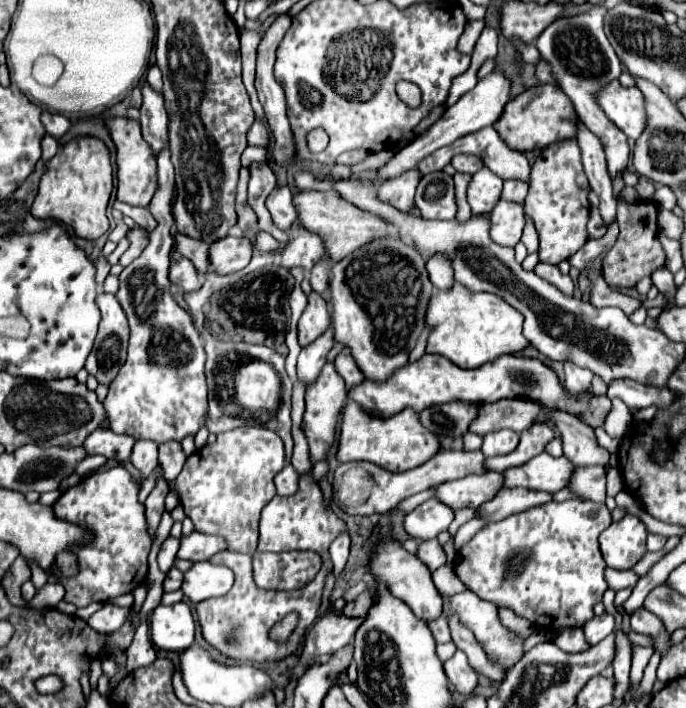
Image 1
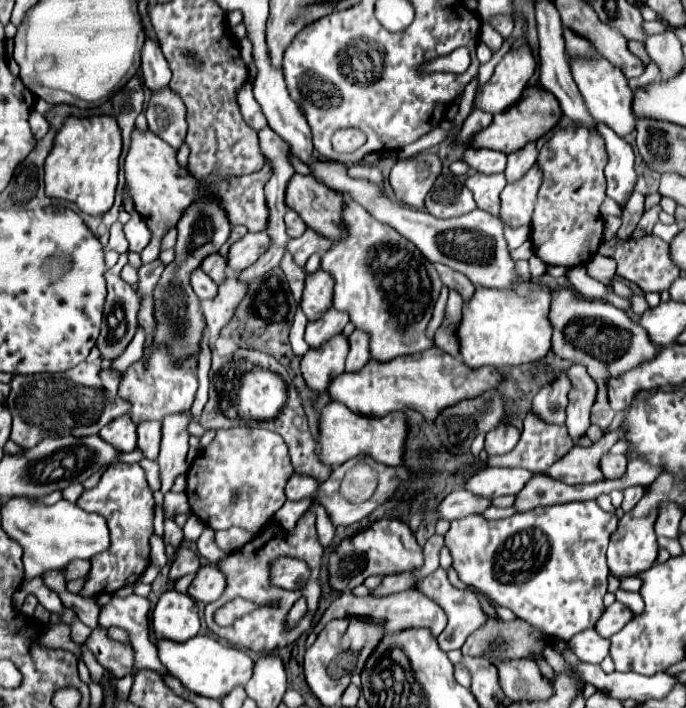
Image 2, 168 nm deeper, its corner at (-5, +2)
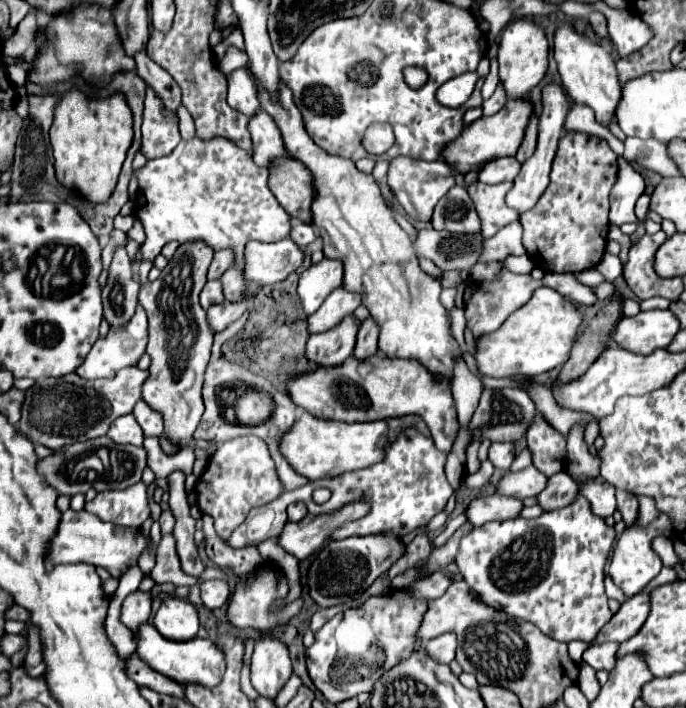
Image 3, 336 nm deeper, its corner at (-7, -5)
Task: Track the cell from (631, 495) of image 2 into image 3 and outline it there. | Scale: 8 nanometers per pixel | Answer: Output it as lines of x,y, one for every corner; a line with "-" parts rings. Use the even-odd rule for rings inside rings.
617,490
617,510
621,512
625,526
627,526
627,528
633,526
633,524
637,522
637,516
639,516
637,496
629,492
629,498
627,498
627,492
625,492
625,490

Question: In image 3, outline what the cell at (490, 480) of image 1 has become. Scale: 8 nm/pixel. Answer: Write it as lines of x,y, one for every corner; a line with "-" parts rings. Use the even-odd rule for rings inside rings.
529,466
521,472
505,472
505,476
497,486
497,492
525,500
529,496
537,496
545,486
547,486
547,476
541,474
535,466

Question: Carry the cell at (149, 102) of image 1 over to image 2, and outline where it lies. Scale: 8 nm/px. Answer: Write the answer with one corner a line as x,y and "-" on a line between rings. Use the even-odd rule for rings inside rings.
147,39
143,45
143,59
141,61
143,61
143,65
141,65
143,85
149,91
159,91
159,87
169,85
171,71
169,71
169,65
167,65
159,45
155,45
153,41

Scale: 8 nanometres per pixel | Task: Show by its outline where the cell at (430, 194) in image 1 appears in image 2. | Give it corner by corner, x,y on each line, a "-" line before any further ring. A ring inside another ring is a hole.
441,173
439,179
433,183
431,191
427,193
425,207
433,217
459,217
473,211
477,205
473,201
471,191
461,183
459,177
453,173

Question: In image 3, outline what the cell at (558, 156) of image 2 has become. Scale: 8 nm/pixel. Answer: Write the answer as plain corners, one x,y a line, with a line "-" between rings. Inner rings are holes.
567,132
561,136
547,190
539,198
537,206
533,206
533,210
521,214
523,244
535,266
539,266
545,272
581,272
595,268
601,262
609,232
607,220
609,190
613,188
615,178
617,178
617,154
609,148
607,140
581,132

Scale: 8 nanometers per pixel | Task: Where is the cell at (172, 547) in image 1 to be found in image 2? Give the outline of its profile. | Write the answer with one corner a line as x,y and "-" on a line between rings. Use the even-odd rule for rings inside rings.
173,519
165,521
165,535
163,535
163,539
173,549
179,549
181,547
181,543
183,543
183,531
173,523

